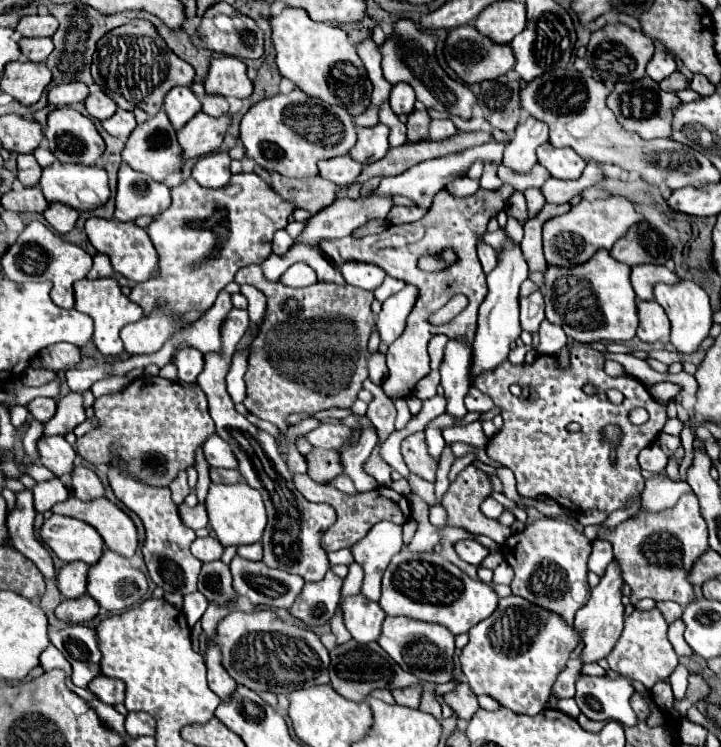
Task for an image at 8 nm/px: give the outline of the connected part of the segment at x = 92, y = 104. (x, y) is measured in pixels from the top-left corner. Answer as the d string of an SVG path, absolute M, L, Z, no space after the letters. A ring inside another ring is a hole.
M102 91L90 93L88 99L86 99L86 111L88 111L88 115L94 117L94 119L104 121L104 119L112 117L112 115L116 113L116 109L118 109L116 103L114 103L110 97L106 97Z

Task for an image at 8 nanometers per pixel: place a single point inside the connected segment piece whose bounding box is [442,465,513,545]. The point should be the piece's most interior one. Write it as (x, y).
(462, 501)

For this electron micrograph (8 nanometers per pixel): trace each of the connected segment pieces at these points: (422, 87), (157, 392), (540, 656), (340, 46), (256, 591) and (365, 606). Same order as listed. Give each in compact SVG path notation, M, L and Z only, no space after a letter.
M400 19L394 25L394 33L384 41L380 53L382 53L382 69L384 69L384 77L396 85L396 83L408 83L412 85L412 89L416 91L418 101L422 101L428 109L436 109L440 111L440 107L444 107L450 115L458 115L466 121L472 119L472 109L476 105L476 97L470 91L468 85L464 85L462 81L454 81L450 79L442 67L436 63L436 55L434 55L434 47L436 41L428 31L420 31L420 27L408 19Z
M144 375L134 379L124 391L96 399L94 415L100 427L76 441L78 455L94 465L106 465L110 461L110 447L116 447L128 471L148 485L168 485L178 471L194 467L196 451L216 433L202 389L198 385L182 387L162 377Z
M516 595L500 599L498 609L486 621L480 621L478 625L474 625L468 631L468 635L470 635L470 641L460 653L460 665L462 665L462 673L466 675L466 681L472 687L472 691L476 695L490 695L502 707L514 713L522 713L522 715L538 715L546 707L550 699L550 689L558 673L566 669L570 653L580 641L574 627L566 625L562 617L538 605L532 605L530 601L516 597Z
M286 7L280 15L272 15L270 27L272 27L272 43L276 49L276 65L282 77L294 81L310 97L318 97L330 105L338 105L338 103L346 105L352 117L370 107L372 83L366 77L366 69L362 65L362 59L356 53L356 47L348 41L348 35L340 27L328 25L328 23L316 23L308 17L306 11L294 9L294 7Z
M240 555L232 559L230 569L232 569L236 593L248 597L252 605L288 609L304 587L302 577L278 569L270 569L264 563L248 561Z
M350 595L340 601L340 609L346 629L358 643L376 641L380 637L386 613L382 613L376 601L370 601L364 595Z

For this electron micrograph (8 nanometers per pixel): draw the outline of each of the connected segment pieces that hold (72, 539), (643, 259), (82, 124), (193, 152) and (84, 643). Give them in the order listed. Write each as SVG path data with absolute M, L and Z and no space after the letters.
M52 515L46 519L40 527L40 539L64 563L84 561L94 565L104 551L104 541L98 531L84 521L64 515Z
M642 221L632 225L628 233L614 243L610 255L634 267L638 263L664 263L670 257L670 247L658 229Z
M70 107L54 109L48 115L44 137L60 163L94 165L104 153L104 139L96 125Z
M206 113L194 115L180 131L178 131L178 143L182 149L182 161L200 159L202 155L214 153L220 149L222 139L226 135L226 129L230 125L230 117L210 117Z
M68 625L62 631L52 631L50 643L72 665L74 685L88 687L88 683L100 673L100 649L96 645L94 629L84 625Z

